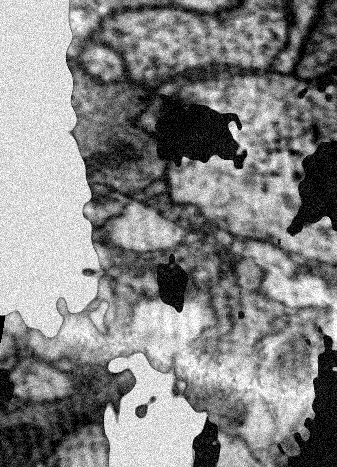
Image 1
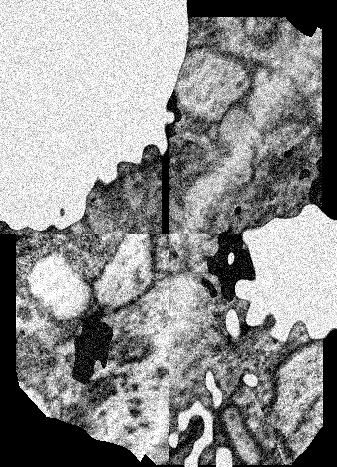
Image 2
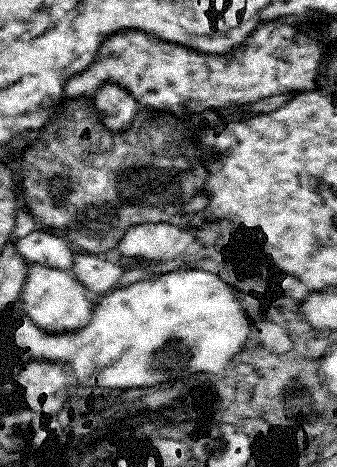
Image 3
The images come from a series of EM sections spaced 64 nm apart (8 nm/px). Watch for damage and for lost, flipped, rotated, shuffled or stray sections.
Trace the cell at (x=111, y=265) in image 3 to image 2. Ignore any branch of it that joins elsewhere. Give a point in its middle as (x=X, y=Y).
(x=234, y=127)

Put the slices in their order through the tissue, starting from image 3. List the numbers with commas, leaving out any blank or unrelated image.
3, 1, 2

